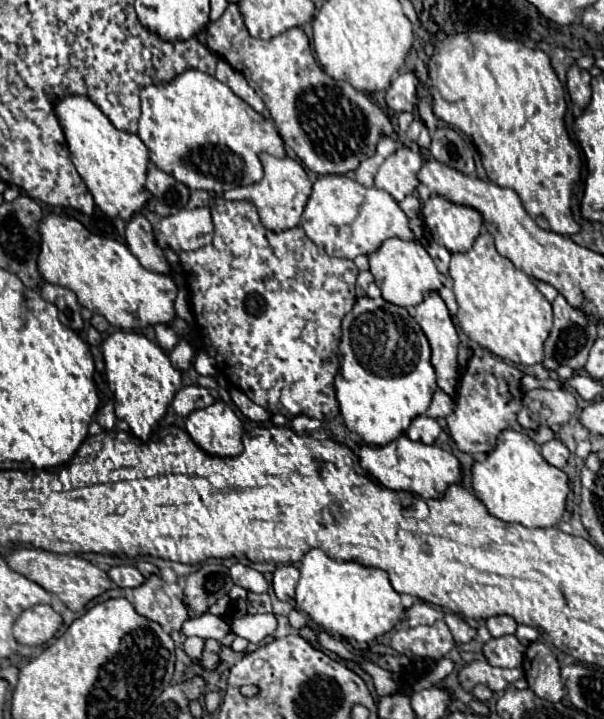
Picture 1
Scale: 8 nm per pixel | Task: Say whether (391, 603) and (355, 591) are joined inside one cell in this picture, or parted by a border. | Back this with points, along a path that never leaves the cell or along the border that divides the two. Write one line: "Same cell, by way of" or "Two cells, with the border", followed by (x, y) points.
Same cell, by way of (375, 594)

